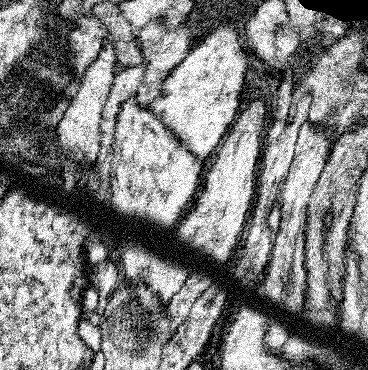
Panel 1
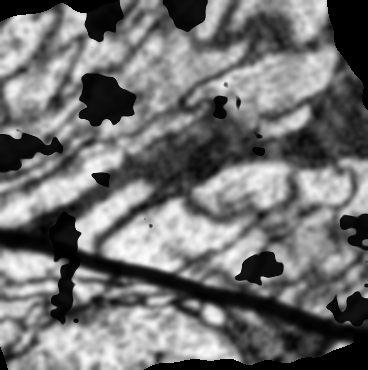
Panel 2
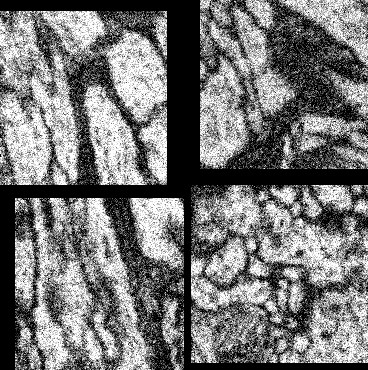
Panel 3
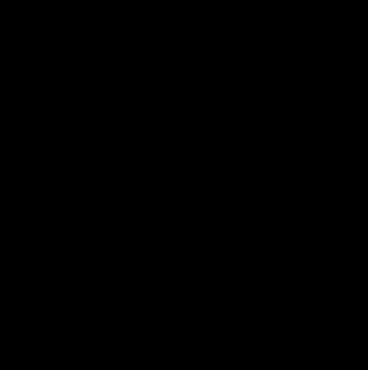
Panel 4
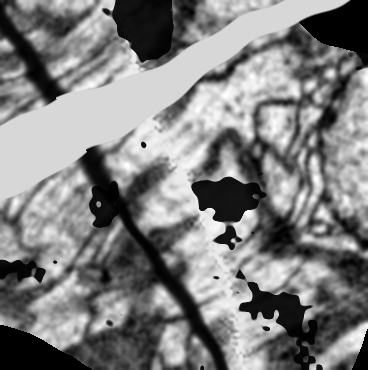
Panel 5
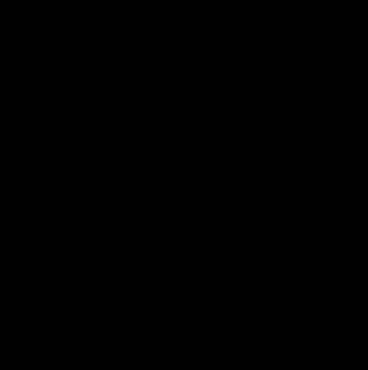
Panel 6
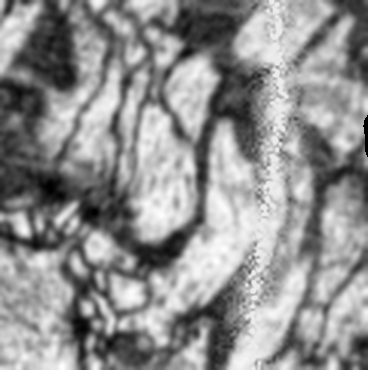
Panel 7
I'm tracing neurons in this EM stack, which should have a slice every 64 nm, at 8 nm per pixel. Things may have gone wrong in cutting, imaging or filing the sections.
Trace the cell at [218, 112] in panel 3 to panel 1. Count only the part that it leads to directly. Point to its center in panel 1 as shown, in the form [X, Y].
[149, 178]

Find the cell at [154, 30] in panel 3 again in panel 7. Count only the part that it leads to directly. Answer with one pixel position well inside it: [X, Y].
[167, 46]

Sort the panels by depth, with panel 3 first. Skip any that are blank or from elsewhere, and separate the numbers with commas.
3, 1, 7, 5, 2

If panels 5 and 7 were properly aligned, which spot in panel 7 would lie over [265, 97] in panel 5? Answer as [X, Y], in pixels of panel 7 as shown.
[142, 317]

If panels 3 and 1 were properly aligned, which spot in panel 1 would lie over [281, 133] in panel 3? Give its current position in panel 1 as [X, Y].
[86, 167]

